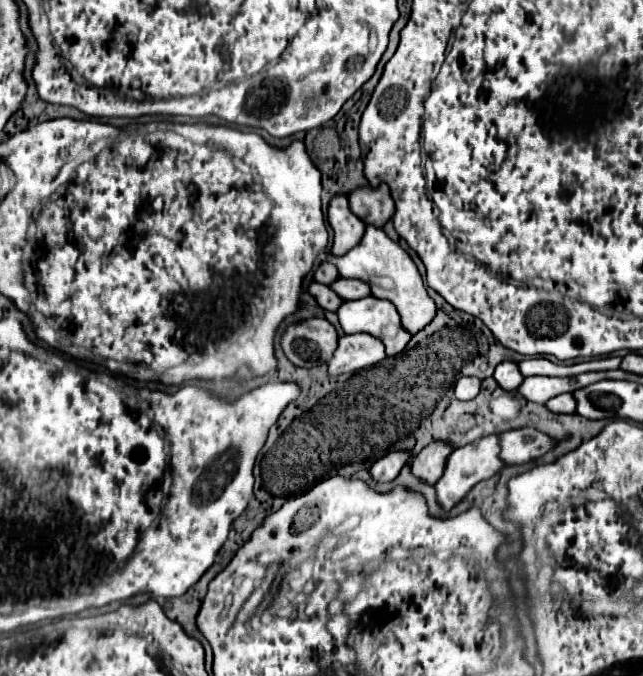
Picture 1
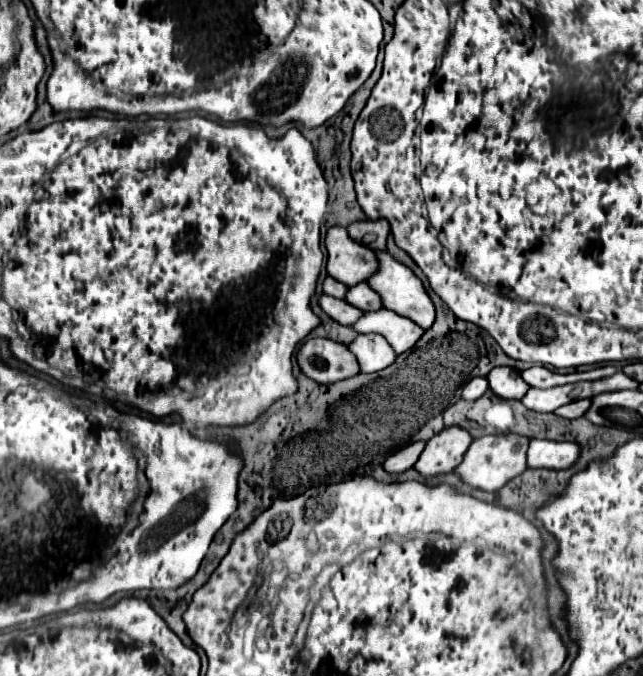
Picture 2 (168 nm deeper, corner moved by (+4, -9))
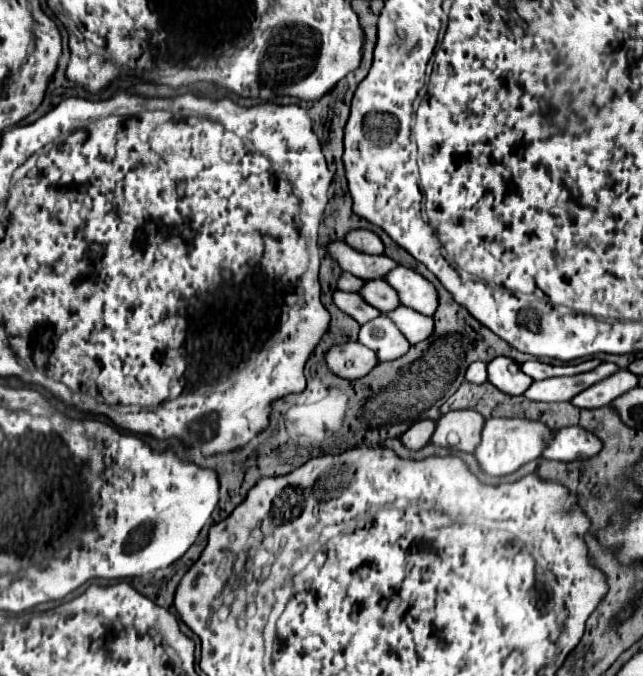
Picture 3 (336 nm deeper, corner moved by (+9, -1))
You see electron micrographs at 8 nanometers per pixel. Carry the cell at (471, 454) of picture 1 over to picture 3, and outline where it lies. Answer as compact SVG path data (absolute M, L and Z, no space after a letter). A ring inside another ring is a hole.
M500 417L500 419L488 419L482 431L482 441L476 447L474 455L480 463L480 467L494 477L514 473L522 465L538 459L546 447L546 443L552 439L552 429L544 423L522 419L522 417Z

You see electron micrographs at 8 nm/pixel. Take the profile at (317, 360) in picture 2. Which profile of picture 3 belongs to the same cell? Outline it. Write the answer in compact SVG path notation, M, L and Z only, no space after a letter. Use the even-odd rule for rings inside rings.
M346 343L332 347L326 353L326 363L330 371L338 377L360 379L368 375L374 369L374 365L378 365L378 357L362 343Z

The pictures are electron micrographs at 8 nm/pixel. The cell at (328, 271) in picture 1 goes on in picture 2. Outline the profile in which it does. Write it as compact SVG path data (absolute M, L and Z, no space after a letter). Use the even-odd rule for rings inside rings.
M331 275L325 277L325 281L323 281L323 293L325 293L325 295L331 295L331 297L337 297L337 299L343 299L343 297L345 297L345 291L347 291L347 285L335 281Z

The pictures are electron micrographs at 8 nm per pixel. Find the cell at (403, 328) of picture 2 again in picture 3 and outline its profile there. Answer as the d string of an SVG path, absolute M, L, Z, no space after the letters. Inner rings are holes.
M400 305L396 311L390 311L388 317L398 325L398 329L406 335L406 339L410 339L412 345L428 339L434 331L434 319L414 311L410 307Z

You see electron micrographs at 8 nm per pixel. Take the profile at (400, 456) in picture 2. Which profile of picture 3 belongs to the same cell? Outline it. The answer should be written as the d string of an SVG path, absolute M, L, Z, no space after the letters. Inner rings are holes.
M422 419L422 421L414 423L414 425L402 435L402 441L404 441L406 447L410 447L410 449L416 451L416 449L424 447L424 445L430 441L434 429L436 429L436 421L434 421L434 419Z

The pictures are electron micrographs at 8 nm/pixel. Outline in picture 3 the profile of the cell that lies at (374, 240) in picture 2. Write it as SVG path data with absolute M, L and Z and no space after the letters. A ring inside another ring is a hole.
M368 229L350 231L344 241L360 253L368 253L368 255L382 255L384 253L384 245L382 245L380 237Z

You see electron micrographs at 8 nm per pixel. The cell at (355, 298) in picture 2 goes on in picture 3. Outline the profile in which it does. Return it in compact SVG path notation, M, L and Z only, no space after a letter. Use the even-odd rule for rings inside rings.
M384 279L366 281L366 285L360 289L360 295L364 297L366 303L370 303L372 307L376 307L382 313L394 311L400 305L396 291Z

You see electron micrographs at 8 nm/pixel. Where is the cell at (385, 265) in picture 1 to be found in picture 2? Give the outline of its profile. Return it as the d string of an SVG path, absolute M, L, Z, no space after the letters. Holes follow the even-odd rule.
M375 251L375 255L379 259L379 267L367 279L367 283L371 285L373 291L379 293L379 297L383 301L383 307L391 309L391 311L395 311L395 313L399 313L403 317L409 317L413 323L417 323L423 329L429 329L433 325L433 321L435 321L435 307L433 307L429 295L425 293L421 279L409 267L405 267L403 263L393 259L393 255L389 251Z

